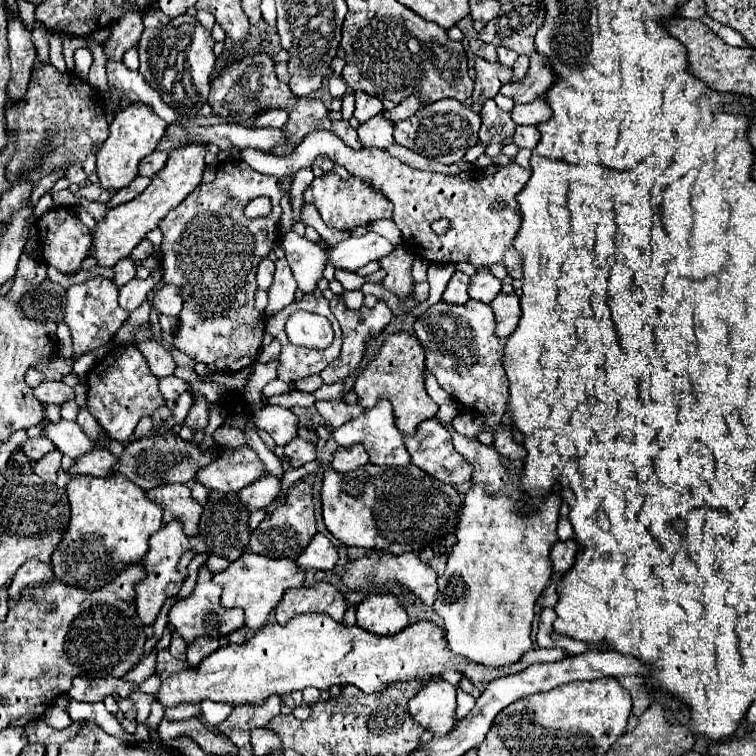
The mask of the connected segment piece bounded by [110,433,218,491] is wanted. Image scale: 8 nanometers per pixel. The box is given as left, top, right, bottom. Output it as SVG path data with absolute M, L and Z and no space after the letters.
M168 433L162 437L142 437L134 443L128 443L110 473L122 473L132 483L136 483L140 489L150 491L150 489L154 489L158 485L166 485L166 483L188 483L196 475L198 469L202 469L216 457L218 457L216 451L200 453L198 445L182 441L178 435Z

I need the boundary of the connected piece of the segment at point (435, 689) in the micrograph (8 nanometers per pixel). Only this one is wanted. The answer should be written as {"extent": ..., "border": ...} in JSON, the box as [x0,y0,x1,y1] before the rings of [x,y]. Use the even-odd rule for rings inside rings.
{"extent":[408,681,456,735],"border":[[[426,681],[416,697],[408,703],[410,715],[426,731],[446,735],[454,727],[456,687],[448,681]]]}

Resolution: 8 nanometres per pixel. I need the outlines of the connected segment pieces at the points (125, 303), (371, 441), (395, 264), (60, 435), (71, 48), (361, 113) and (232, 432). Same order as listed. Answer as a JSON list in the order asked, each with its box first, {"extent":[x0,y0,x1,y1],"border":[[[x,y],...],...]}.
[{"extent":[118,266,163,311],"border":[[[160,266],[151,271],[151,274],[146,279],[134,278],[124,287],[120,287],[120,297],[118,297],[118,303],[122,309],[128,309],[128,311],[134,311],[136,307],[140,307],[148,293],[160,283],[163,276],[163,271]]]},{"extent":[334,401,410,465],"border":[[[378,401],[376,407],[366,409],[362,415],[358,415],[356,419],[352,421],[346,421],[346,425],[338,427],[334,431],[334,439],[338,445],[342,447],[350,447],[354,443],[362,443],[368,457],[370,457],[370,463],[374,465],[410,465],[410,455],[402,443],[402,433],[398,431],[398,427],[394,425],[394,413],[392,413],[392,407],[388,401]]]},{"extent":[380,243,414,299],"border":[[[400,243],[388,257],[380,261],[380,267],[386,271],[384,287],[396,293],[400,299],[408,297],[414,289],[412,263],[414,263],[414,253],[404,243]]]},{"extent":[42,419,92,459],"border":[[[60,419],[58,423],[48,423],[42,429],[42,433],[44,433],[46,439],[52,441],[52,445],[60,453],[64,453],[64,455],[68,455],[72,459],[76,459],[76,457],[92,451],[90,439],[84,435],[84,431],[80,429],[80,425],[76,421]]]},{"extent":[62,37,90,71],"border":[[[66,37],[63,41],[62,54],[64,59],[66,59],[66,65],[70,71],[73,71],[75,68],[74,51],[81,47],[90,49],[90,46],[84,41],[84,37]]]},{"extent":[354,91,382,123],"border":[[[362,91],[356,93],[356,111],[354,111],[354,117],[360,121],[360,123],[366,123],[370,117],[378,115],[382,111],[382,101],[378,97],[370,97]]]},{"extent":[212,429,246,447],"border":[[[216,429],[212,433],[216,445],[220,447],[238,447],[238,445],[244,445],[246,439],[244,439],[244,433],[240,429]]]}]

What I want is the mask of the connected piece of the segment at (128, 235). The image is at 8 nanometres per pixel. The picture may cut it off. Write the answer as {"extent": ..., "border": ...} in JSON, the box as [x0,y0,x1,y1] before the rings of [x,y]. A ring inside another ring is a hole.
{"extent":[90,145,206,267],"border":[[[184,145],[170,153],[170,159],[162,171],[158,171],[152,177],[152,183],[144,193],[140,193],[134,201],[128,201],[124,205],[112,207],[106,211],[104,219],[96,223],[96,229],[92,231],[92,247],[90,253],[96,257],[98,267],[114,267],[120,259],[128,257],[132,249],[144,239],[144,235],[158,227],[158,223],[176,207],[182,203],[182,199],[192,193],[200,181],[204,171],[204,155],[206,145]]]}

